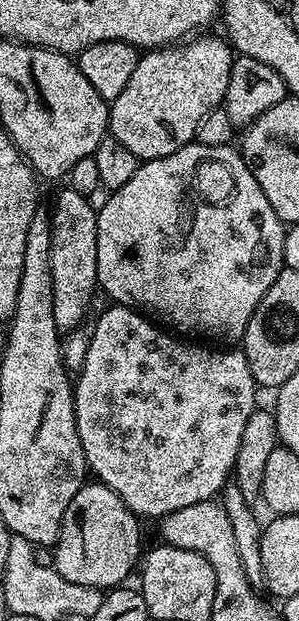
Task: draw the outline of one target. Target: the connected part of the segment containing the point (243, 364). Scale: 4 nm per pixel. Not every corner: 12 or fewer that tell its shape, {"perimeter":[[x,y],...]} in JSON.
{"perimeter":[[111,304],[73,382],[90,473],[143,520],[228,485],[257,387]]}

